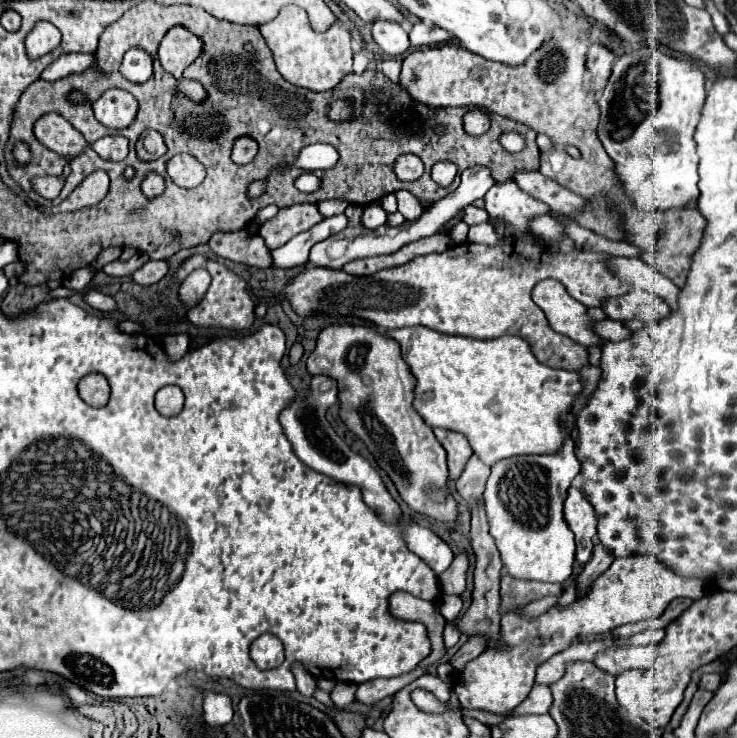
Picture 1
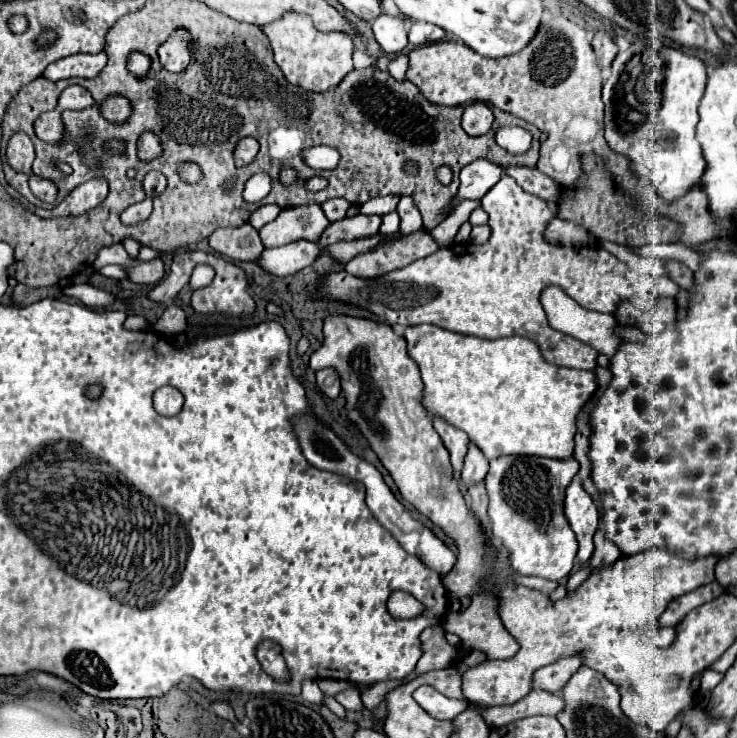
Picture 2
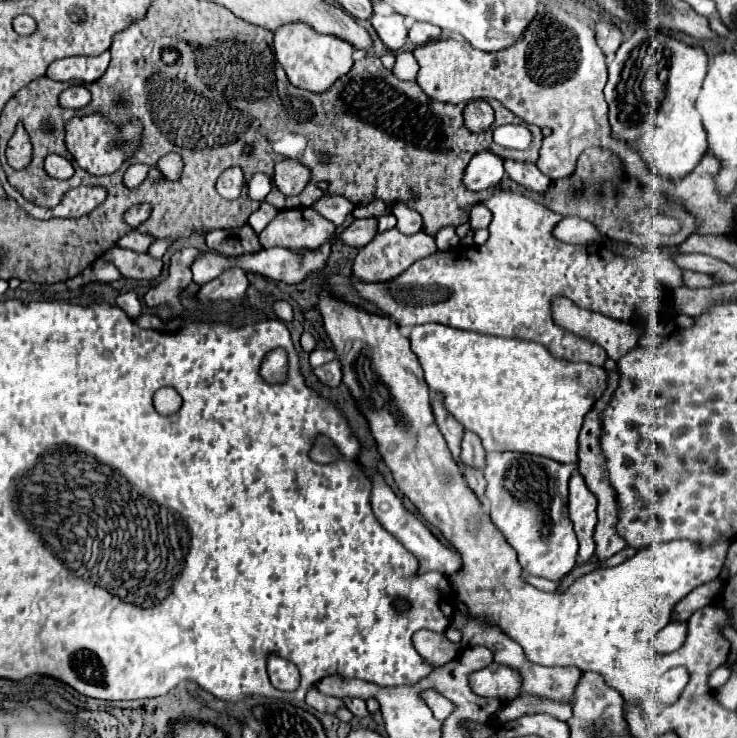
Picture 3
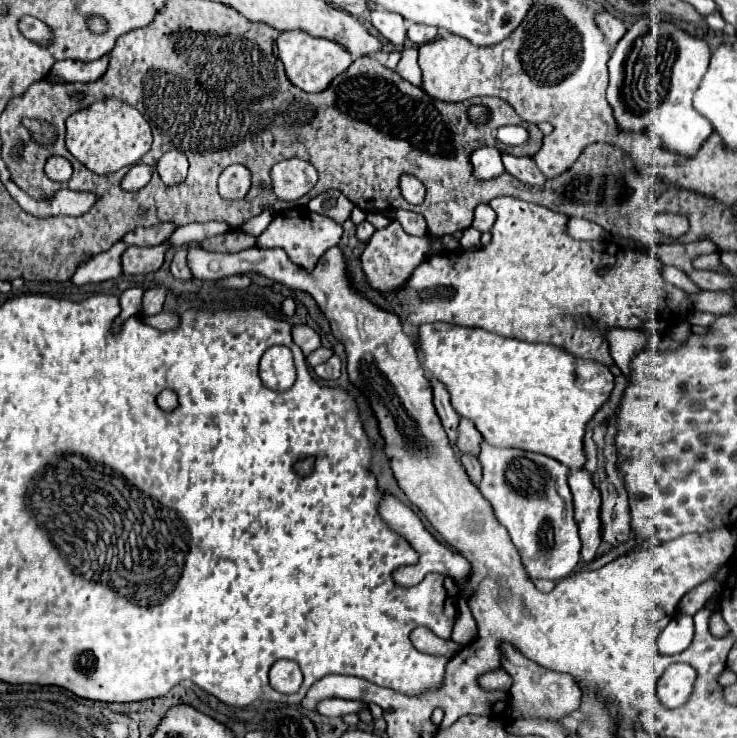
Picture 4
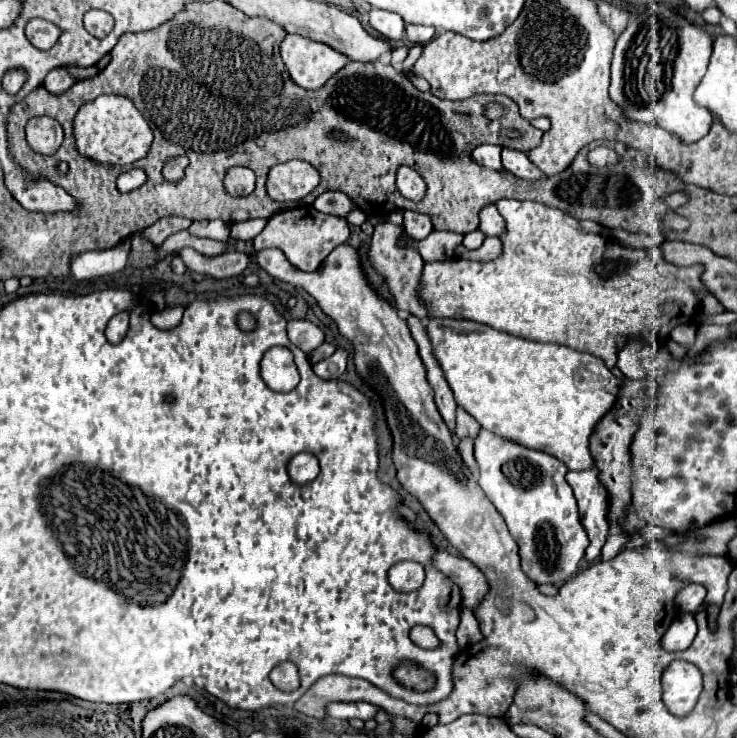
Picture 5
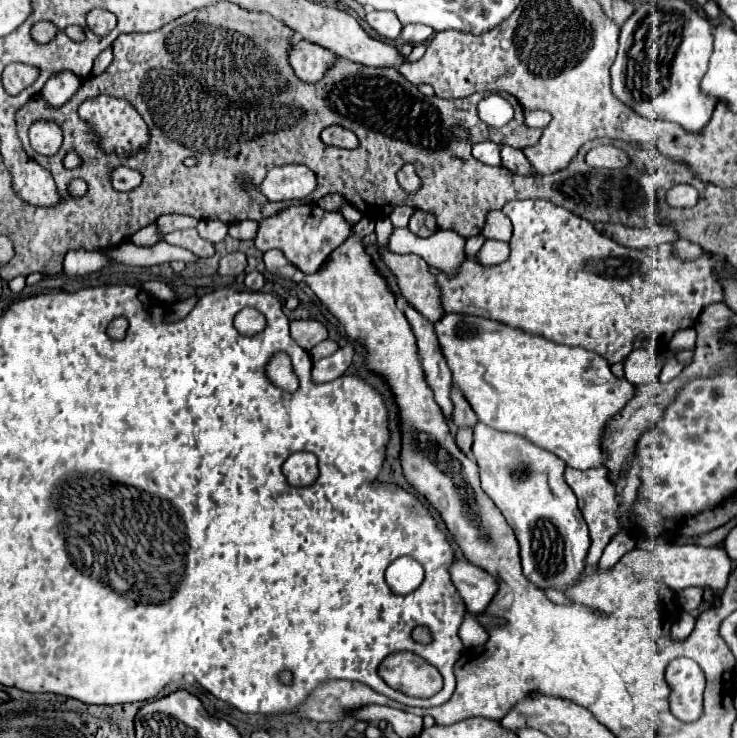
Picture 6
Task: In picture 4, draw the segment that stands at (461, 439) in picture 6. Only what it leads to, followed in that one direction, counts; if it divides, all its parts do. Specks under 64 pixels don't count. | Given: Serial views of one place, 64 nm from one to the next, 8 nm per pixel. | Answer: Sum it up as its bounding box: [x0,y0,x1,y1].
[460,454,482,484]

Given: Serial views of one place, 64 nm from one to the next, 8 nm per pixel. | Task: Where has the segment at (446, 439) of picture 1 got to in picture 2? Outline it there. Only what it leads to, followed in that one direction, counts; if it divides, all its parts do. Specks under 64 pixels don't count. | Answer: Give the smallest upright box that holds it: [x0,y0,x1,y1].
[434,416,468,474]

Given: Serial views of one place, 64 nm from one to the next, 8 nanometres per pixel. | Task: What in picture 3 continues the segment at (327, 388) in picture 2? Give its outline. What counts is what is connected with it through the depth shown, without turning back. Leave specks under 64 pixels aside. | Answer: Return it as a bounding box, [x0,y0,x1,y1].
[314,360,342,386]

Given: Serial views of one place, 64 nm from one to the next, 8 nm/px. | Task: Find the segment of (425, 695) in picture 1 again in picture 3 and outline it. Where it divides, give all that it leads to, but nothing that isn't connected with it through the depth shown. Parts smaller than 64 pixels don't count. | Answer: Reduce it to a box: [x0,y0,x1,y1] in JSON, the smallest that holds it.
[422,690,452,720]

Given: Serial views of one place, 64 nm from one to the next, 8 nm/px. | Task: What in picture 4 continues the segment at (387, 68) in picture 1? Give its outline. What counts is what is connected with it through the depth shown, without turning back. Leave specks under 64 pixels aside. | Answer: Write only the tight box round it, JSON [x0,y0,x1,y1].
[398,48,422,88]

